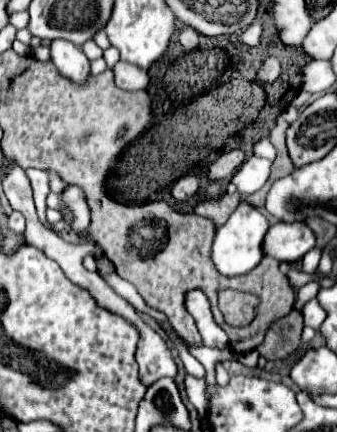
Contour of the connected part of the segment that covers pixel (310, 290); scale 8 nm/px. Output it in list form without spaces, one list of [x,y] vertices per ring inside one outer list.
[[[314,279],[314,281],[310,281],[310,283],[306,283],[306,285],[298,291],[298,303],[296,303],[296,309],[302,309],[302,305],[304,305],[308,299],[316,297],[318,289],[320,289],[320,283],[318,283],[316,279]]]

